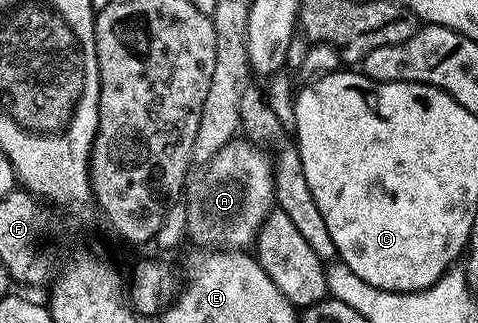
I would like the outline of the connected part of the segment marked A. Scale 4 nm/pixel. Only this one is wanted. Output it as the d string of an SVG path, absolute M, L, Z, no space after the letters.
M237 137L232 140L232 142L226 144L224 148L216 154L215 157L212 158L209 163L203 164L199 168L200 171L196 175L196 180L191 183L187 188L188 191L188 199L186 198L186 206L188 208L188 233L187 238L189 240L193 239L195 246L200 249L219 249L221 251L242 251L248 248L251 248L256 241L256 235L260 231L261 225L264 223L264 218L272 212L274 209L274 204L276 202L276 186L274 185L274 177L272 176L272 159L269 158L267 154L257 144L249 141L244 137Z

